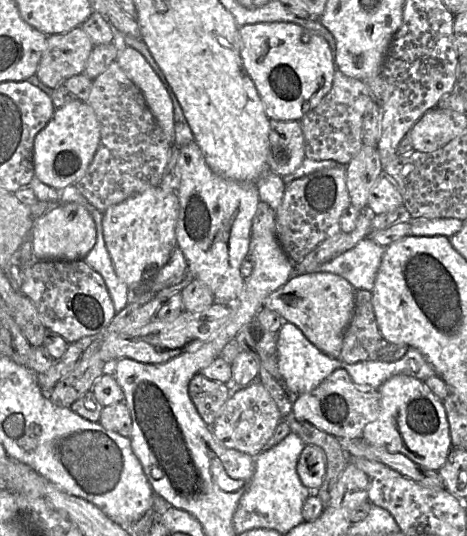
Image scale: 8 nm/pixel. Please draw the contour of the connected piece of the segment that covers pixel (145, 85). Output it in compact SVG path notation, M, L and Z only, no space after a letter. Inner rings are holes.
M121 46L117 62L142 91L146 103L171 144L174 144L174 108L164 84L146 58L135 48Z

